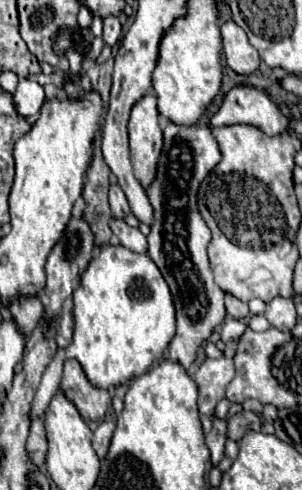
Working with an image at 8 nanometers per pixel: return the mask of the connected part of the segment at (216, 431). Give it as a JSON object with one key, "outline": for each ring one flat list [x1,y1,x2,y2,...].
{"outline":[[214,416,212,418,212,430,210,434,206,436,206,446,210,448,212,452,212,464,218,464,224,456,224,442,226,442,226,428,228,428,228,422,226,418,218,418]]}

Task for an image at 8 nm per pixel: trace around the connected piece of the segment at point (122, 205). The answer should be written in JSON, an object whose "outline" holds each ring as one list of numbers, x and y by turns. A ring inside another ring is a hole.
{"outline":[[118,184,110,186,110,208,112,208,112,216,120,218,120,220,124,220,130,214,128,200,126,200,126,196]]}

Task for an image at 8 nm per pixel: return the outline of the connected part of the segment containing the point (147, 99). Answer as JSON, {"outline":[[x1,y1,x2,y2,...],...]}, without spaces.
{"outline":[[144,96,138,104,134,104,128,132,134,176,144,188,148,188,148,184,156,178,156,164,162,152,162,130,154,96]]}

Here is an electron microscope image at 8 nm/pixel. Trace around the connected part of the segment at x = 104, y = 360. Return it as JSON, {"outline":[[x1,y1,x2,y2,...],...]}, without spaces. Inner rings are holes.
{"outline":[[102,246,100,254,96,258,90,260,88,268,82,272,80,276,80,286,74,290,74,340,72,344,66,348,66,358,76,358,80,362,80,366,84,368,84,374,88,376,90,384,96,388,104,388,104,390,112,390,124,382,128,382,132,376,142,376,144,372,148,372,148,368,152,368,152,364,158,364,160,360,166,358,166,348,172,342,172,336,176,334,176,318,174,318,174,304,172,304,172,296,170,296,170,288,164,282,158,266,148,258,148,254,136,254,124,246]]}

